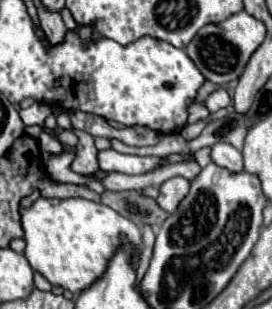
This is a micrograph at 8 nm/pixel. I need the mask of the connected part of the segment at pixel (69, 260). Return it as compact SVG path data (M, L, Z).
M38 197L30 207L20 207L20 221L26 241L24 257L30 267L46 277L54 287L72 293L84 291L106 271L108 259L120 245L120 235L126 235L136 247L142 245L140 229L132 219L88 199Z

